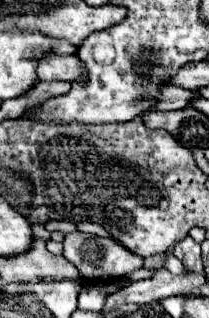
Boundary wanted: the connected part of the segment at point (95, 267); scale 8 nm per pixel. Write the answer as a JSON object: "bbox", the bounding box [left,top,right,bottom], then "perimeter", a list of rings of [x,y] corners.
{"bbox":[63,232,143,282],"perimeter":[[[73,232],[65,236],[63,242],[65,250],[63,256],[77,266],[79,274],[87,280],[99,280],[99,282],[107,282],[107,280],[115,280],[115,278],[123,278],[135,270],[139,270],[143,266],[143,258],[129,252],[127,248],[123,248],[121,244],[113,242],[111,238],[99,238],[93,234],[85,234],[85,232]]]}

